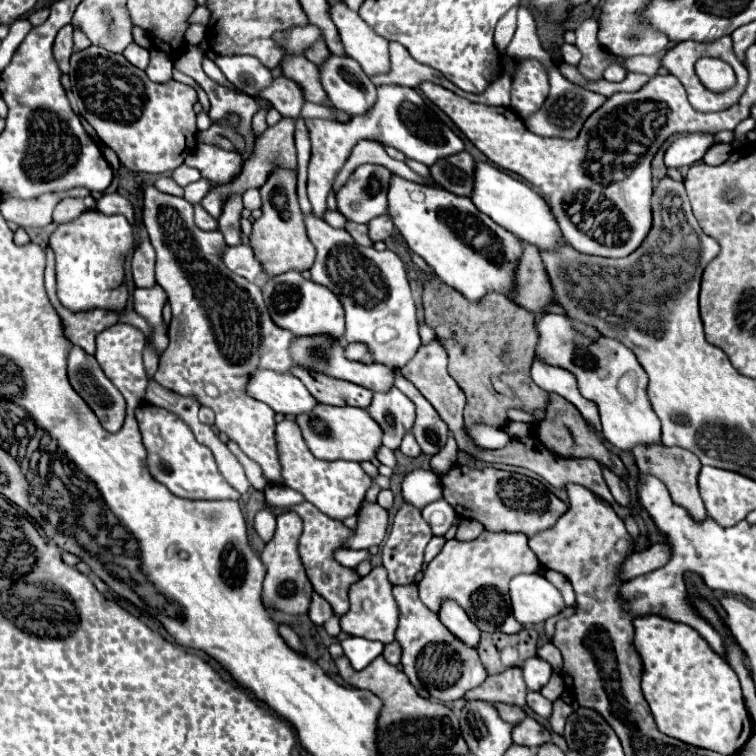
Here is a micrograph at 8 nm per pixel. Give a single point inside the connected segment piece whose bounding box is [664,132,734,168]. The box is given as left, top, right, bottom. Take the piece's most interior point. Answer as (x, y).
(684, 151)

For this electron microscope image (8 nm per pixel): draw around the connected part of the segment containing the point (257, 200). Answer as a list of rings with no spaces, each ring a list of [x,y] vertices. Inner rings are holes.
[[[248,190],[242,198],[244,198],[244,206],[248,210],[258,210],[262,206],[262,198],[260,198],[260,192],[258,190]]]

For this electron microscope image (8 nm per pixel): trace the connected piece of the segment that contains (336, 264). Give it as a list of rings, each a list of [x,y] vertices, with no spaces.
[[[308,214],[304,220],[310,242],[316,248],[310,278],[328,286],[340,298],[346,310],[344,338],[348,342],[368,344],[374,354],[374,362],[400,370],[420,348],[416,306],[402,260],[392,250],[378,252],[376,248],[360,246],[346,230],[336,230],[324,220],[316,220],[312,214]]]

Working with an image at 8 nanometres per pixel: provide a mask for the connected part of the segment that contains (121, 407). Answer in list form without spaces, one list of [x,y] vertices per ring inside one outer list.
[[[74,346],[68,362],[68,378],[74,384],[74,390],[90,404],[108,432],[118,432],[126,412],[126,404],[118,388],[106,378],[96,358],[88,356],[82,348]]]

